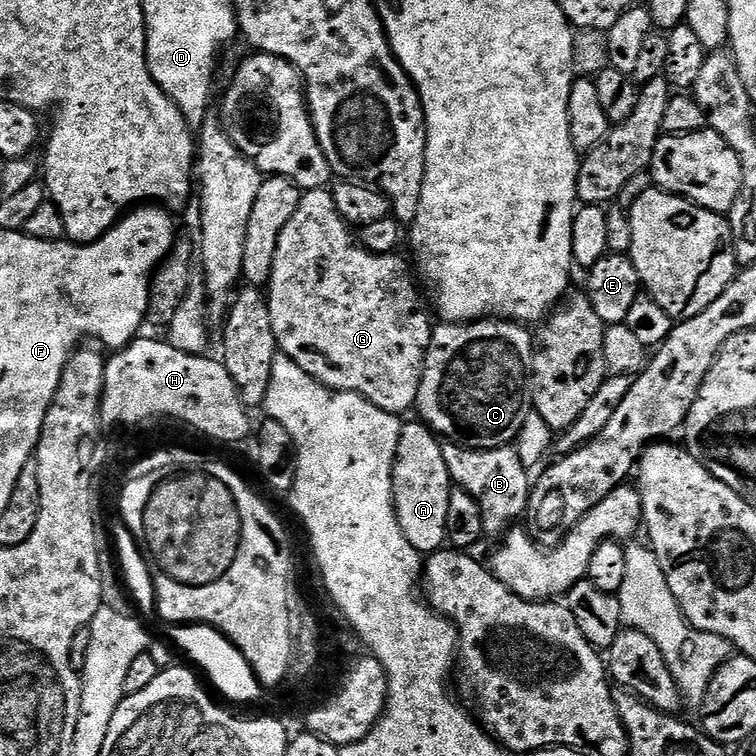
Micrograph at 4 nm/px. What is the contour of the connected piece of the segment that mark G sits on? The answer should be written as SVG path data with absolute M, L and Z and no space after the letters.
M328 188L307 189L300 197L298 210L294 210L294 218L286 222L286 230L282 230L282 238L278 238L278 250L274 253L274 270L266 285L266 295L270 306L270 326L274 326L277 349L283 355L289 356L299 368L306 370L306 374L310 374L320 384L325 384L330 389L338 392L356 392L374 406L393 414L405 414L404 412L408 411L411 413L416 407L426 350L430 346L434 327L433 321L428 321L428 312L424 309L423 302L420 301L421 289L418 284L418 289L416 289L415 283L417 284L417 281L414 279L414 272L409 261L407 264L400 254L374 254L358 242L353 229L338 214L334 206L334 198Z

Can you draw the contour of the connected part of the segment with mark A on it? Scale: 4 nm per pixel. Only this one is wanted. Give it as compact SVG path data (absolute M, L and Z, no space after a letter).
M405 423L400 430L396 461L392 467L392 497L398 526L406 534L406 542L421 554L431 554L445 547L448 539L446 510L450 510L450 494L454 487L452 475L442 458L444 444L427 424Z

